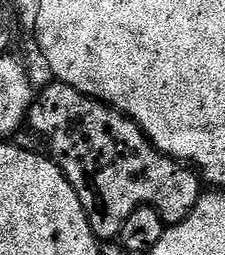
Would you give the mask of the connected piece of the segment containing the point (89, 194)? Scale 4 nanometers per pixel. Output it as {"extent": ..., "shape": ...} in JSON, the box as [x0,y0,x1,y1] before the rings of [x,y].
{"extent":[26,80,202,238],"shape":[[[53,80],[51,84],[41,93],[39,90],[38,96],[28,109],[26,125],[29,130],[36,129],[37,135],[48,144],[47,152],[66,175],[70,187],[74,187],[78,199],[82,199],[86,219],[97,238],[119,238],[122,223],[126,223],[132,212],[144,205],[158,211],[165,226],[182,223],[182,219],[186,219],[190,211],[194,211],[202,192],[201,176],[195,168],[156,149],[139,126],[118,110],[97,101],[95,97],[79,93],[74,87],[63,85],[58,80]]]}

